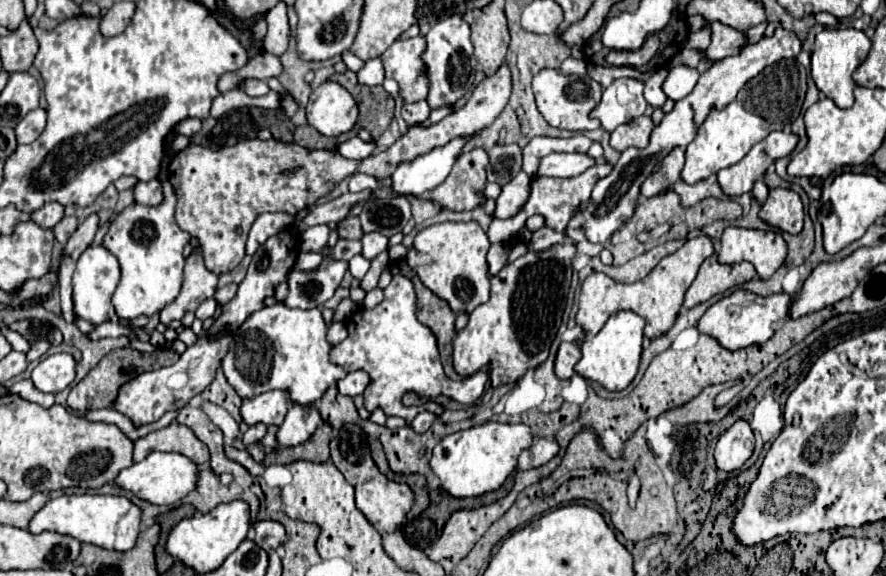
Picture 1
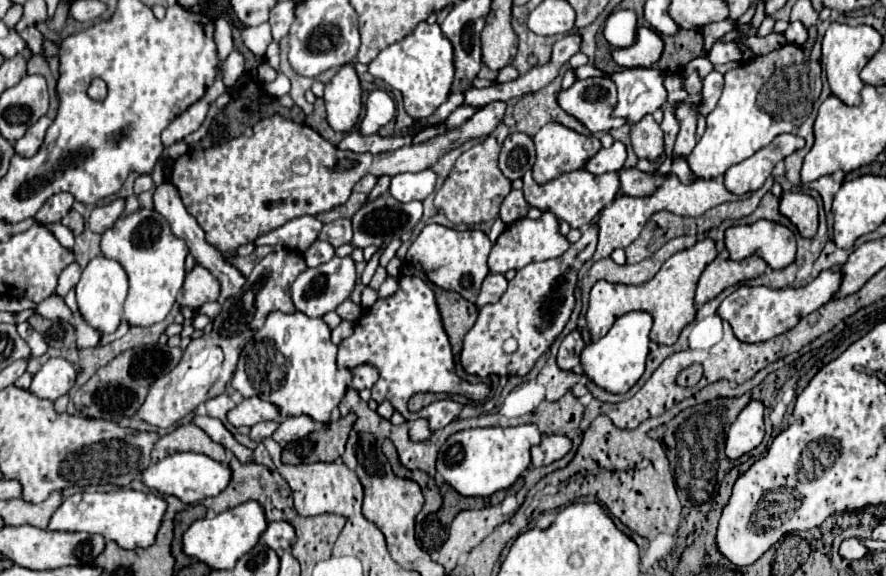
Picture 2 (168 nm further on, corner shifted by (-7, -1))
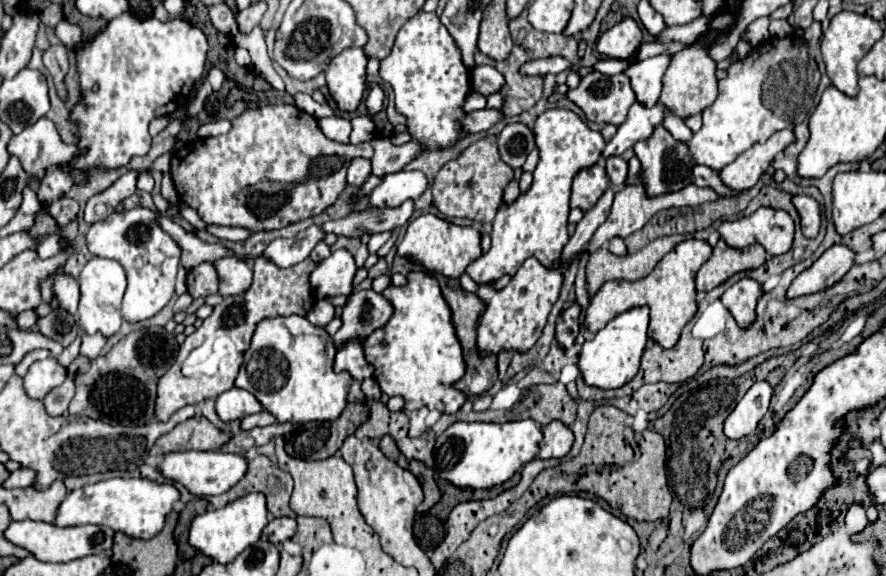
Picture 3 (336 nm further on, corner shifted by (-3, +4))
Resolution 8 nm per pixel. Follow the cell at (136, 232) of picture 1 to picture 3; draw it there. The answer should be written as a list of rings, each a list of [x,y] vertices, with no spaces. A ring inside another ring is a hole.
[[[132,208],[110,214],[106,220],[94,222],[88,230],[88,250],[120,262],[128,276],[128,288],[122,302],[122,318],[126,322],[142,322],[156,316],[174,296],[174,282],[180,264],[180,248],[154,224],[156,212],[148,208]]]

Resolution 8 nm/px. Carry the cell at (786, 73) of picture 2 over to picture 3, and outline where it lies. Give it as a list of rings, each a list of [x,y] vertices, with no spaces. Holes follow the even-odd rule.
[[[770,38],[764,44],[756,46],[746,60],[738,60],[728,68],[728,78],[720,80],[720,94],[712,106],[702,112],[702,128],[692,136],[688,142],[690,152],[696,164],[710,166],[712,170],[722,170],[730,162],[734,162],[744,150],[752,144],[766,142],[774,132],[792,128],[794,124],[808,118],[814,108],[814,88],[808,88],[806,80],[806,66],[808,66],[808,48],[800,38]]]

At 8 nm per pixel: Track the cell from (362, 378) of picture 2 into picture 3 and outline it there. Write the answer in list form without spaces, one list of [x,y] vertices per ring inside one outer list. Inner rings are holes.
[[[354,290],[350,296],[348,296],[348,302],[344,306],[344,312],[342,312],[342,328],[334,334],[334,344],[336,346],[342,346],[338,352],[336,352],[336,358],[334,358],[334,372],[350,372],[350,376],[354,380],[364,380],[364,378],[370,378],[374,368],[366,362],[364,358],[364,340],[378,328],[382,328],[394,314],[394,308],[390,304],[388,298],[384,298],[380,292],[374,292],[374,290]]]

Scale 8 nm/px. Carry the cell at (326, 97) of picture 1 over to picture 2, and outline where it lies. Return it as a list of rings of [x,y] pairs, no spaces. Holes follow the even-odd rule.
[[[352,65],[342,67],[328,83],[324,91],[326,119],[336,133],[348,133],[358,123],[362,101],[360,81]]]

